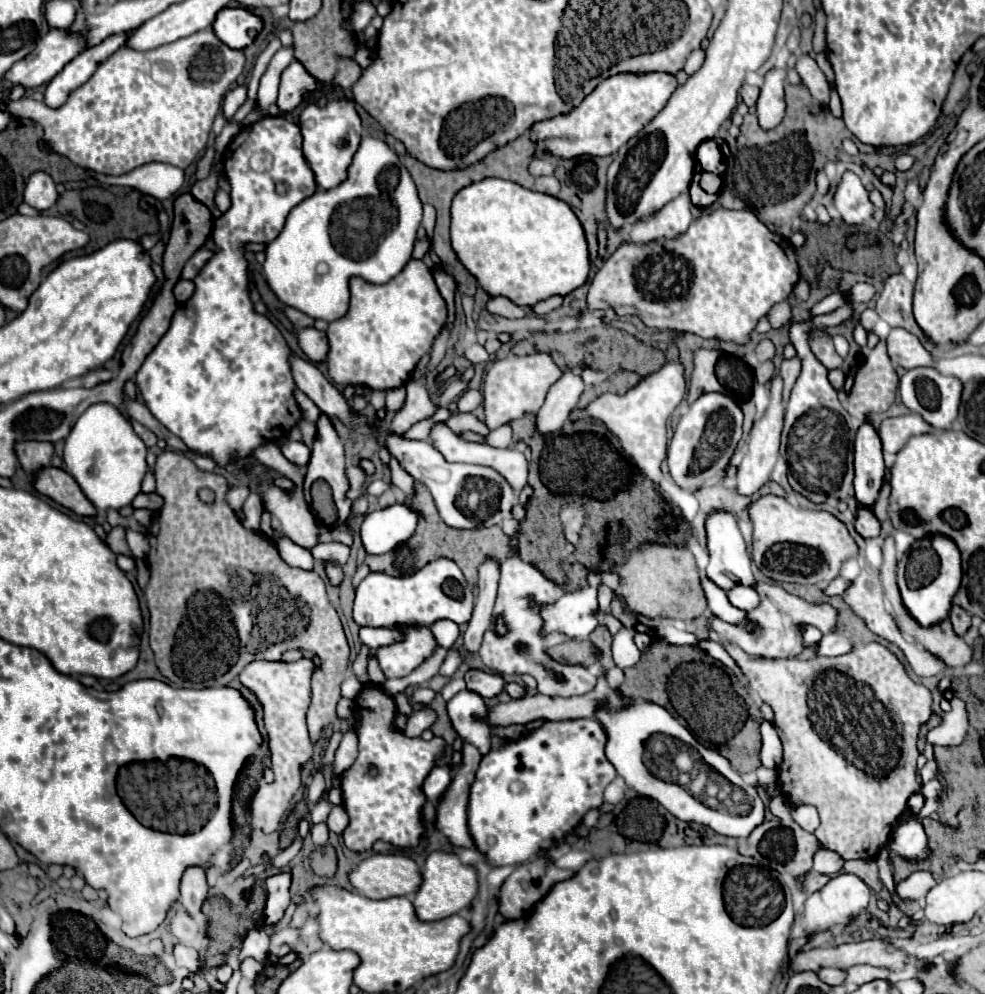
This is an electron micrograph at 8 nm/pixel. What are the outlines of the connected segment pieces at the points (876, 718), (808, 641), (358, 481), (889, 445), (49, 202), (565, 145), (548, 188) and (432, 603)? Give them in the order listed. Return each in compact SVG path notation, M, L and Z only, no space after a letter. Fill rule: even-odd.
M725 642L725 650L745 674L749 688L773 708L773 726L783 742L783 760L777 766L777 778L791 806L813 804L817 808L821 824L813 834L823 848L837 852L843 860L875 856L885 846L893 826L899 824L899 816L907 808L907 798L921 788L917 782L917 736L919 728L931 716L931 692L915 684L897 656L877 642L867 646L853 642L847 654L811 660L751 656L729 642Z
M801 624L799 626L801 634L803 634L803 646L815 646L819 640L819 630L811 624Z
M347 464L347 478L349 478L349 492L353 492L353 500L361 496L363 488L365 488L365 480L367 480L367 474L363 472L361 466L355 466L355 464Z
M905 414L905 416L895 416L895 418L885 418L881 426L877 428L877 434L883 444L883 452L895 454L905 446L905 442L915 436L915 434L925 434L929 432L931 426L925 424L925 420L919 414Z
M35 172L25 186L25 202L33 208L37 208L39 212L49 210L55 202L57 202L57 188L55 182L51 180L49 174L45 172Z
M617 74L603 80L571 112L535 122L529 128L529 138L537 144L537 148L547 150L555 158L569 160L583 154L611 156L665 108L675 90L677 80L671 74Z
M539 176L535 180L535 190L549 194L549 196L557 196L559 194L559 182L555 176Z
M439 558L429 562L417 574L393 578L383 572L369 572L357 586L353 618L359 626L431 626L435 620L447 618L455 624L467 624L473 614L473 592L467 586L463 572L449 558Z

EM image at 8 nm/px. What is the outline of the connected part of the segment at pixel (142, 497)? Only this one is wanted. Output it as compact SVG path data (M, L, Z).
M139 494L132 501L133 508L159 508L159 496L157 494Z

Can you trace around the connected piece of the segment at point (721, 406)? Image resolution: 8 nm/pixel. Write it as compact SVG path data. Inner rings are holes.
M719 392L703 394L701 398L697 398L689 406L689 412L679 420L671 444L667 448L667 462L673 480L681 488L695 492L701 488L703 482L723 472L741 438L741 424L743 424L743 414L741 408L733 402L733 398Z

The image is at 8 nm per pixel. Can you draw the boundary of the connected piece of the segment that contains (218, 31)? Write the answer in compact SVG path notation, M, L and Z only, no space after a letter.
M223 8L213 22L215 36L229 48L243 50L261 32L261 20L245 8Z

